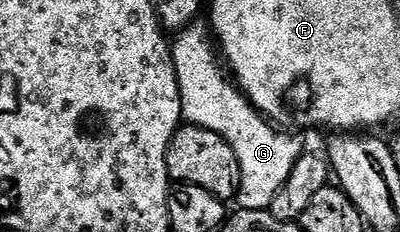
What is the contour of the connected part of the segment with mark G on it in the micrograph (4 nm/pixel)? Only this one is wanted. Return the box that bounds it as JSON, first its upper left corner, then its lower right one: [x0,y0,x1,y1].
[171,22,306,212]

